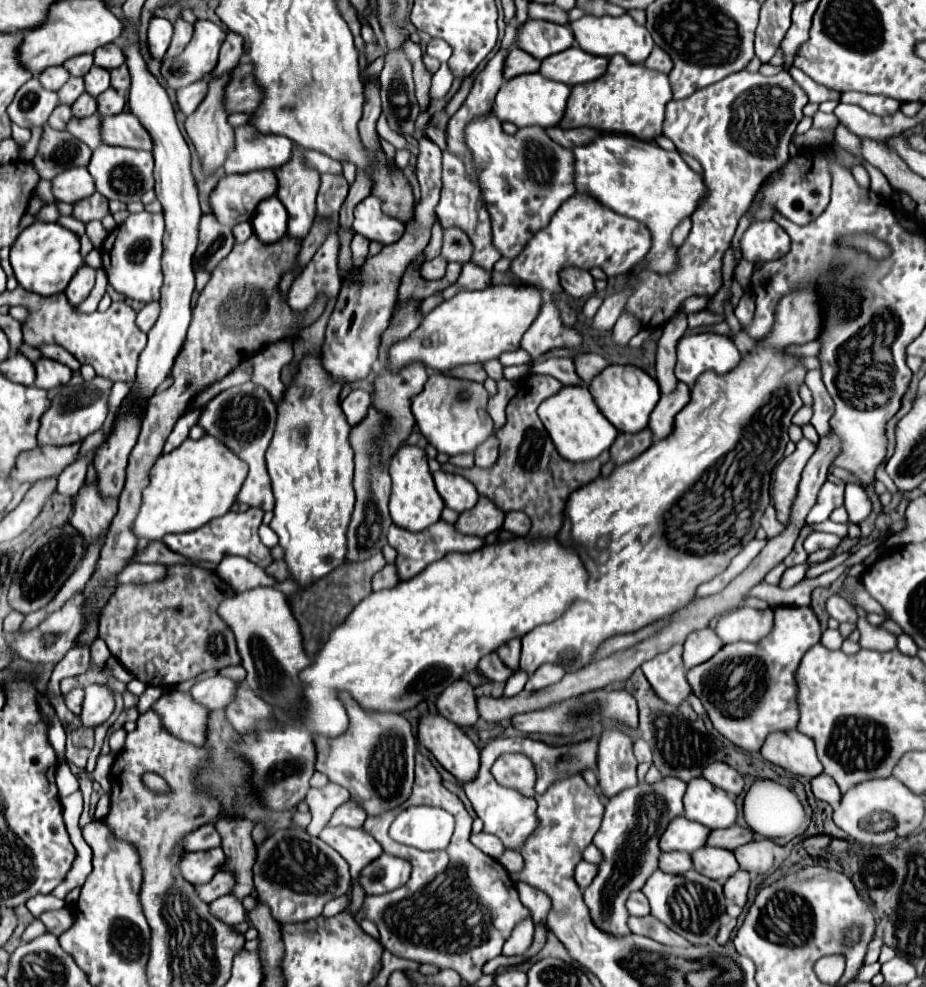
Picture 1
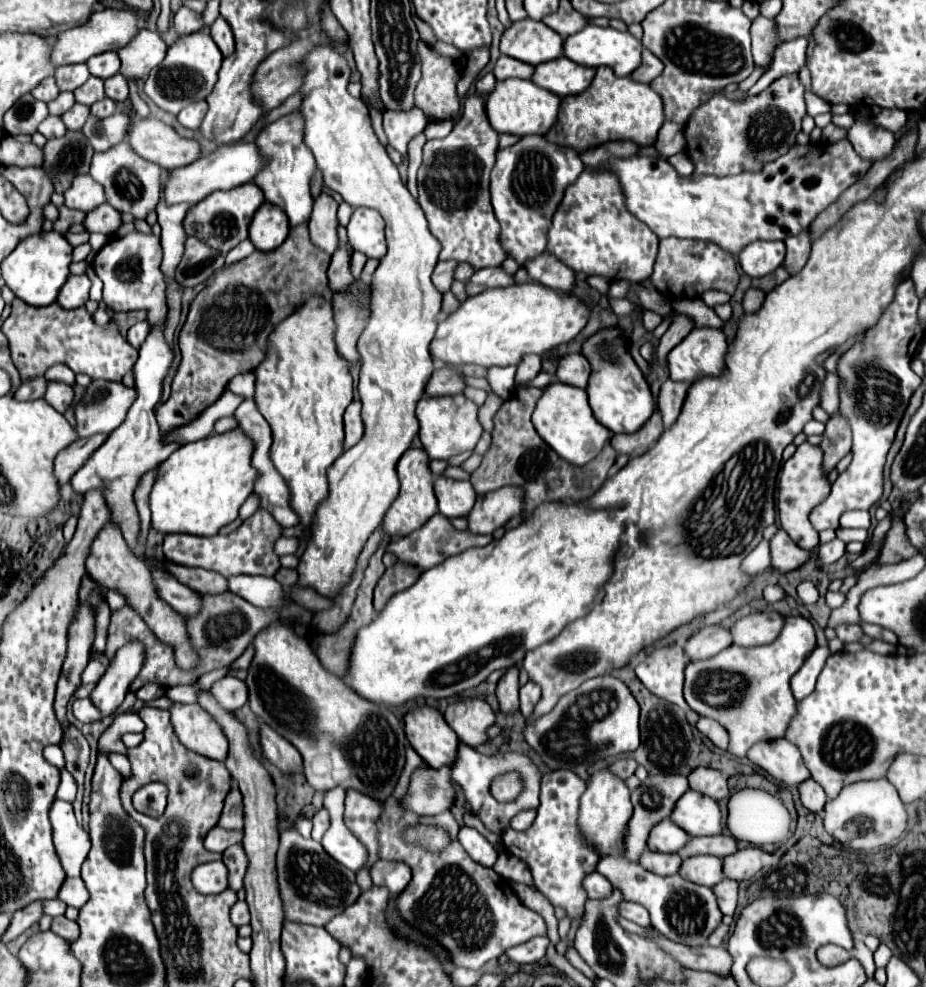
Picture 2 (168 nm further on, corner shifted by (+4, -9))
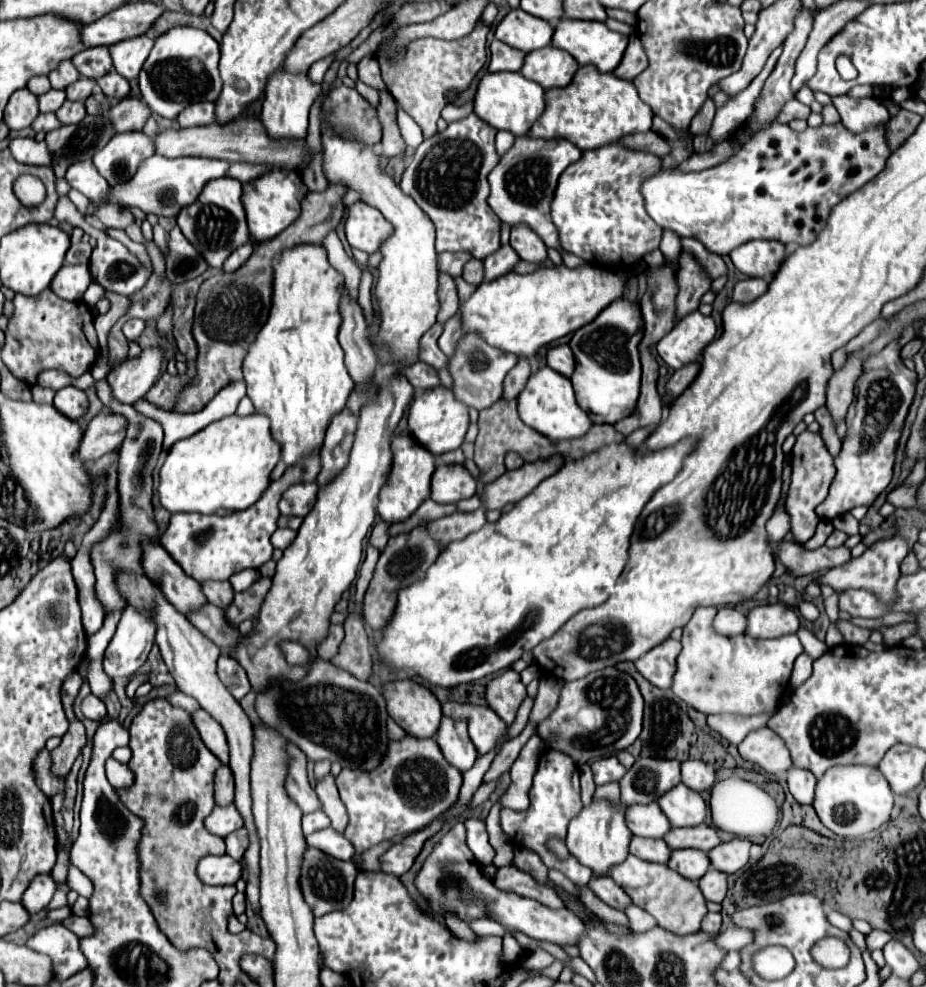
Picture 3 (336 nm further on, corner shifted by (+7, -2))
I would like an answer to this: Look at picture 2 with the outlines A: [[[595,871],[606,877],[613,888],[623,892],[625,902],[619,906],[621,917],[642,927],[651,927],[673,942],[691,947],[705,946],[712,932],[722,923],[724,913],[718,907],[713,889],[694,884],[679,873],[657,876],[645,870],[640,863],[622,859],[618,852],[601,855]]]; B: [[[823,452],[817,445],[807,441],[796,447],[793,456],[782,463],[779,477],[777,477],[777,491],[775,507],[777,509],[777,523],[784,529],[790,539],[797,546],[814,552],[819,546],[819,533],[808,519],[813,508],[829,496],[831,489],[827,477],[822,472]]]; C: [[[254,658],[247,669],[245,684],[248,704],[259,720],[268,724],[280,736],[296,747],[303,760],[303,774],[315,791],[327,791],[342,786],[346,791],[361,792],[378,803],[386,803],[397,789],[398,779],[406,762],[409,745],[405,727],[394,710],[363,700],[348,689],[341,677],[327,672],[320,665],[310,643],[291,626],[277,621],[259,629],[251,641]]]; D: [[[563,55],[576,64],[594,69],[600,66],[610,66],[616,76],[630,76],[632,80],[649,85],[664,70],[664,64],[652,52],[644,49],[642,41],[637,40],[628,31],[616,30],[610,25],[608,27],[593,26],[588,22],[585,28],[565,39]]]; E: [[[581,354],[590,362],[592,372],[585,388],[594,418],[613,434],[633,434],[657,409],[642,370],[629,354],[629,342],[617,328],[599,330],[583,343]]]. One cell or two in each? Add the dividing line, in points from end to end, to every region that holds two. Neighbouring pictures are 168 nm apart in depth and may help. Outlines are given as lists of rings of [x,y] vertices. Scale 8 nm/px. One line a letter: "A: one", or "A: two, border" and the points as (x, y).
A: two, border (625, 901), (640, 903), (649, 914), (651, 926)
B: one
C: one
D: two, border (644, 49), (641, 52), (641, 62), (630, 75)
E: one

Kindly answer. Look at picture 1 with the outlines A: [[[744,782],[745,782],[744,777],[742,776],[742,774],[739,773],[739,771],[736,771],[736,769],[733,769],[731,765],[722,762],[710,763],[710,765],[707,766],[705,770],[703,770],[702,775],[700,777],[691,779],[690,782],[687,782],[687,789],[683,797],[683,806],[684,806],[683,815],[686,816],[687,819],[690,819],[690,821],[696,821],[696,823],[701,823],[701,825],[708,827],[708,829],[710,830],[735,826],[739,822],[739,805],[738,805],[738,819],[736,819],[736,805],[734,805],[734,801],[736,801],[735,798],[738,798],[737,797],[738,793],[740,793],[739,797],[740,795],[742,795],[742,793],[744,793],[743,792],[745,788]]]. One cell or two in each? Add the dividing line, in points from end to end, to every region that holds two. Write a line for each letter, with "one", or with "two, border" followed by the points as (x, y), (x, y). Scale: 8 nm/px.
A: two, border (700, 776), (727, 791), (734, 798)

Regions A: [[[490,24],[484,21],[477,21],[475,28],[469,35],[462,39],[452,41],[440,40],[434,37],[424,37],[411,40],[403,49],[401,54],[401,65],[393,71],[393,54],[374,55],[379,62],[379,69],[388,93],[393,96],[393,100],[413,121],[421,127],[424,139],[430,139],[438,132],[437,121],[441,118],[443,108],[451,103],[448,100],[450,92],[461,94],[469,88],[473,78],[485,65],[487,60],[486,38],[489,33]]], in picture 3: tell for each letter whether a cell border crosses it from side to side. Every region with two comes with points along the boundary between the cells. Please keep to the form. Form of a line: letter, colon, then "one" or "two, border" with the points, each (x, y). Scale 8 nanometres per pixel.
A: one

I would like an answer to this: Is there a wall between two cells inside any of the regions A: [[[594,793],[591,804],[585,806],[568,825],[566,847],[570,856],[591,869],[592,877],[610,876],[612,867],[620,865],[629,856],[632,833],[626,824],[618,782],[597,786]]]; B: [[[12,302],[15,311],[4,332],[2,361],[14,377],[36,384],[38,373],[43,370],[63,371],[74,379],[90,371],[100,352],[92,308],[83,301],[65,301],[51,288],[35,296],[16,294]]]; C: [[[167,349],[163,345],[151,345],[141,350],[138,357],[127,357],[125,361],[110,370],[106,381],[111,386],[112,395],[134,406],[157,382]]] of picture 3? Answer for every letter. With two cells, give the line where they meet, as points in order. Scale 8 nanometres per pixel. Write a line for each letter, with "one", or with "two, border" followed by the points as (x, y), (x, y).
A: two, border (593, 800), (601, 799), (613, 804), (620, 804)
B: one
C: one

